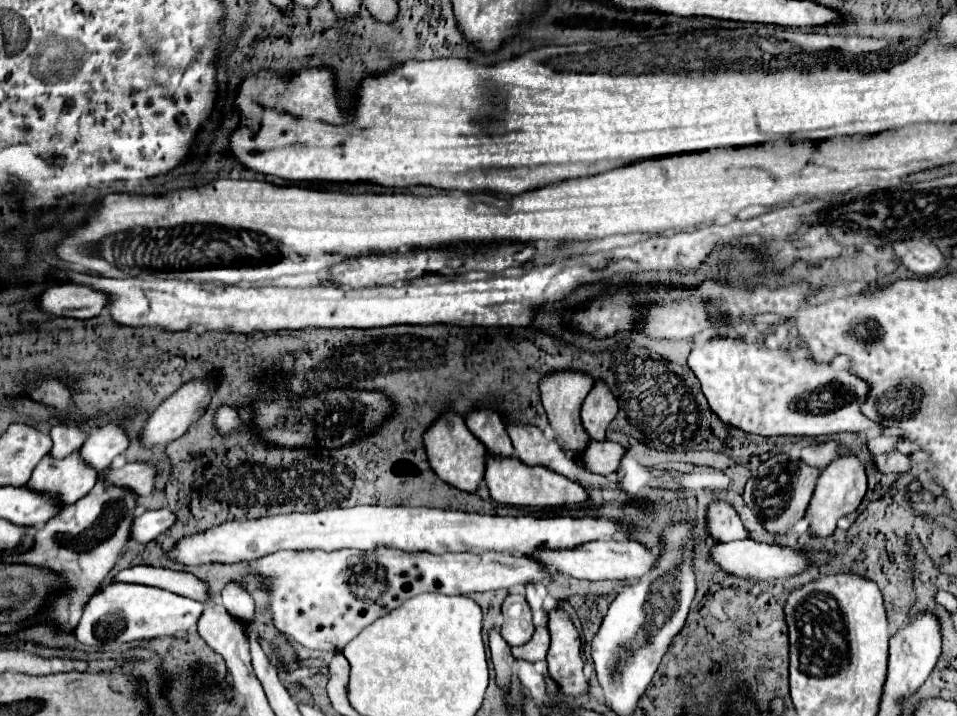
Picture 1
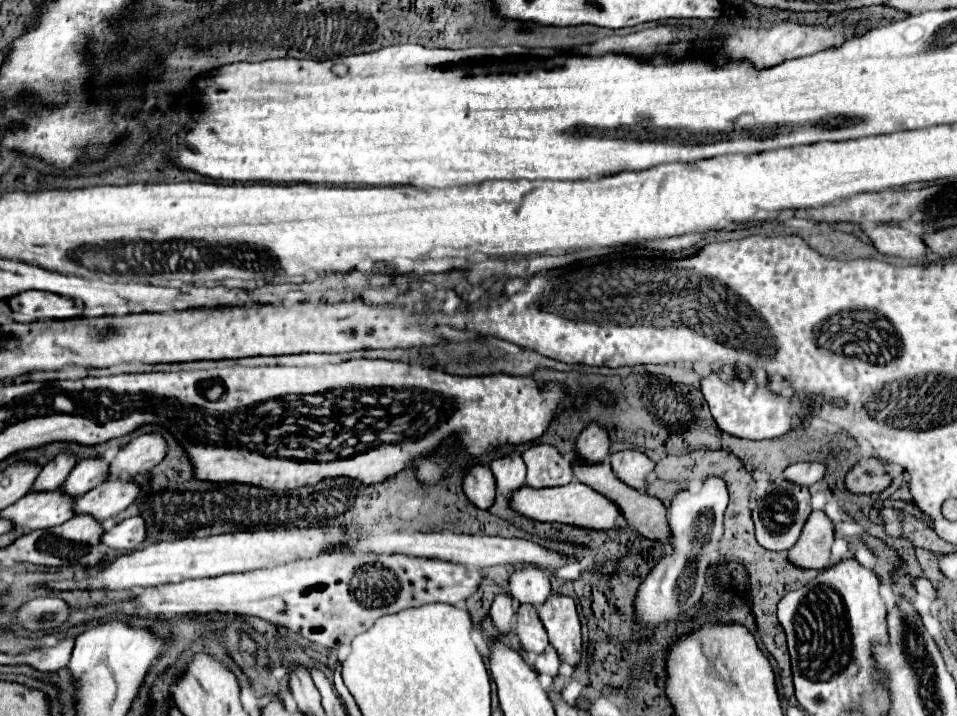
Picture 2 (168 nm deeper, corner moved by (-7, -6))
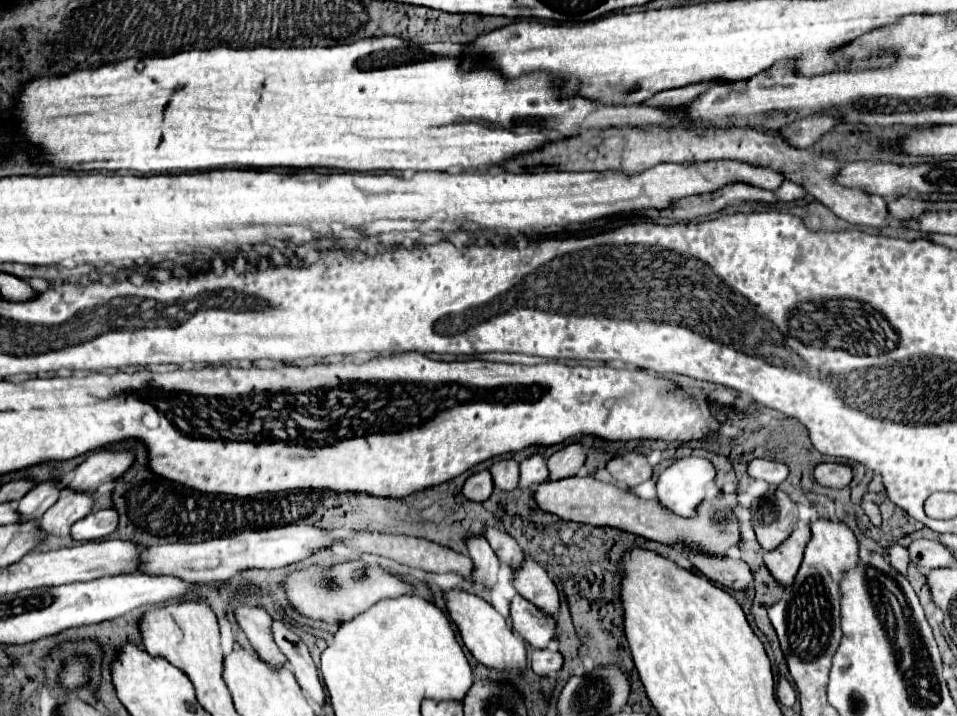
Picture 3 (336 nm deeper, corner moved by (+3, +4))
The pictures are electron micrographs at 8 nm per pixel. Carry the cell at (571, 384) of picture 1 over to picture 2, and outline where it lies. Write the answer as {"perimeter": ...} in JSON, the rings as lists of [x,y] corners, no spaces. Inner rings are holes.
{"perimeter":[[[571,456],[571,468],[575,472],[575,478],[587,486],[591,486],[595,492],[603,494],[605,498],[609,498],[611,502],[615,502],[623,514],[623,518],[627,520],[627,524],[631,528],[635,528],[641,536],[645,538],[651,538],[651,540],[661,540],[663,544],[669,544],[669,524],[667,524],[667,510],[663,506],[663,502],[659,498],[653,498],[653,496],[647,496],[647,494],[641,494],[637,492],[635,488],[623,484],[611,470],[611,466],[607,462],[597,462],[597,464],[589,464],[589,462],[583,462],[579,460],[579,456]]]}

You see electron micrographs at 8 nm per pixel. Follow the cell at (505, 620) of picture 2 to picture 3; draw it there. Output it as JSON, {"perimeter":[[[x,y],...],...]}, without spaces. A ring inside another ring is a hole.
{"perimeter":[[[465,534],[465,546],[469,550],[469,556],[475,562],[475,572],[473,572],[473,582],[491,588],[497,582],[497,572],[499,572],[499,560],[489,546],[489,542],[481,534]]]}

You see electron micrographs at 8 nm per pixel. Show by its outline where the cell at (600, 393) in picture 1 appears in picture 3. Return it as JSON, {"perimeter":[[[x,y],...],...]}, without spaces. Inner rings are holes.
{"perimeter":[[[569,444],[563,450],[557,450],[549,460],[549,480],[561,480],[569,476],[577,476],[585,464],[585,454],[581,444]]]}

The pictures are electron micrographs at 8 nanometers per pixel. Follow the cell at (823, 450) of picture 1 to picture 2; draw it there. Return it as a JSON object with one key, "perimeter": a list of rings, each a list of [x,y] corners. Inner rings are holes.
{"perimeter":[[[797,462],[793,466],[789,466],[783,476],[795,484],[803,484],[803,486],[811,486],[815,482],[819,482],[825,476],[827,468],[821,462]]]}

